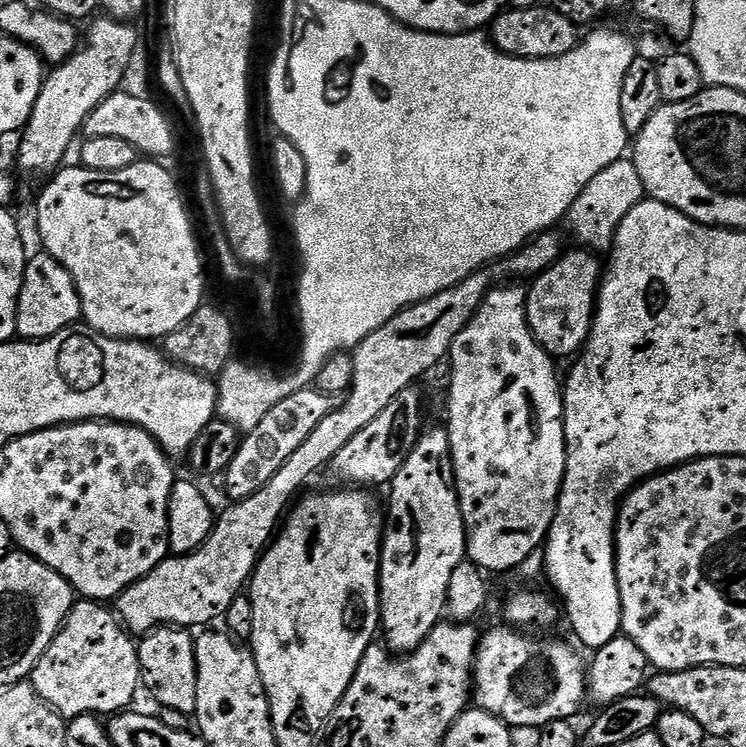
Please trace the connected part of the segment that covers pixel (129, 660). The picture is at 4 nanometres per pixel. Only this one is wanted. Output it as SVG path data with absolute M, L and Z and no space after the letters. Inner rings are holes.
M80 598L64 619L54 642L50 642L46 654L42 654L36 664L30 682L65 721L76 716L108 718L131 709L136 691L141 691L140 649L111 607Z

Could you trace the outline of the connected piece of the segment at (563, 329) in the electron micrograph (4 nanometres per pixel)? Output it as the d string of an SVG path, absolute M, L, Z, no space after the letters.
M576 250L580 252L568 252L565 251L563 255L561 255L560 259L556 261L555 264L552 264L547 268L545 272L541 274L541 276L535 277L531 281L532 288L529 287L527 289L528 294L528 325L530 326L530 330L534 334L534 338L541 344L542 347L548 352L548 355L553 358L559 358L559 356L569 356L569 358L575 357L577 353L579 353L580 349L584 347L585 342L588 340L588 335L590 334L590 330L592 329L592 319L596 316L596 297L600 295L600 282L602 279L602 264L600 264L595 255L591 251L588 250Z

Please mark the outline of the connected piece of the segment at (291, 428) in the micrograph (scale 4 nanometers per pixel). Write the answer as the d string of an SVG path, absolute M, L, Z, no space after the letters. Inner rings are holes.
M315 386L298 390L290 394L290 398L282 398L282 402L278 402L278 406L274 406L274 410L270 410L270 414L266 414L266 418L262 418L262 422L258 422L258 426L254 426L254 430L241 439L238 454L234 454L223 477L228 487L227 499L235 502L250 498L250 494L258 494L258 490L262 490L262 486L266 486L266 482L270 482L270 478L282 470L286 458L290 458L290 454L294 454L294 450L298 450L298 446L302 446L310 434L314 434L318 422L322 422L322 418L332 411L333 397L324 395Z

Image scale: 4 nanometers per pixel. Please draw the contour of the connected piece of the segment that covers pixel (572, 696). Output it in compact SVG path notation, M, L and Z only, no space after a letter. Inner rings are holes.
M503 627L492 628L481 635L474 669L475 703L512 728L534 726L541 729L555 720L572 720L580 703L586 700L586 660L564 640L543 640L540 634Z

